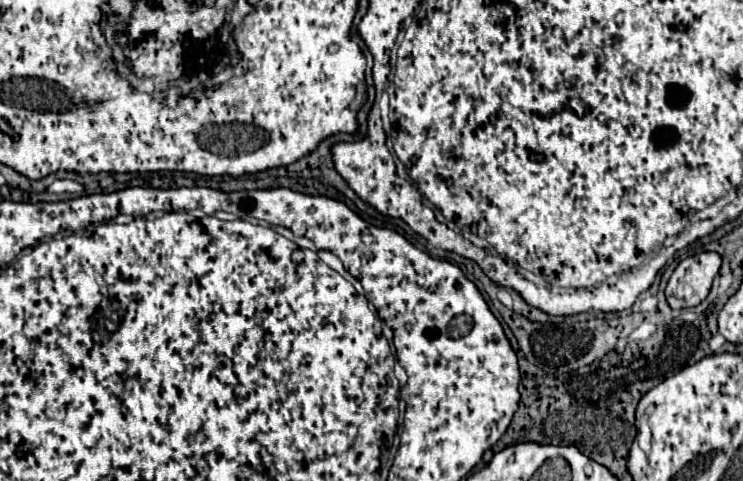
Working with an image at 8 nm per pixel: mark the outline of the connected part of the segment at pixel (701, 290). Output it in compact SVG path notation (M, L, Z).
M702 252L684 258L672 272L666 286L666 300L670 308L698 306L718 274L722 256L718 252Z

